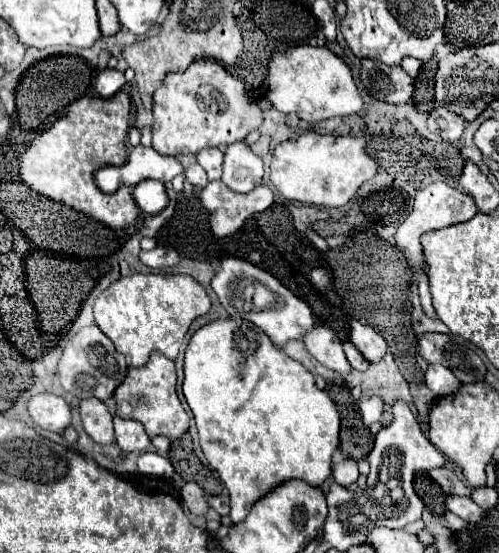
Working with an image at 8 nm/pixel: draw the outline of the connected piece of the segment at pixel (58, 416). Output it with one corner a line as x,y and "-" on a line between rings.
52,393
34,395
28,401
28,415
36,427
62,433
70,425
70,407
66,401

